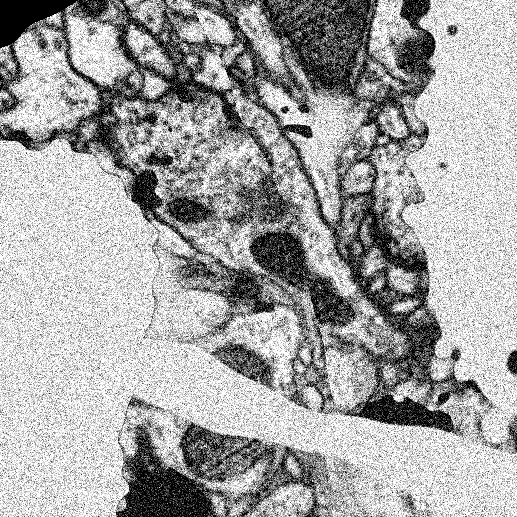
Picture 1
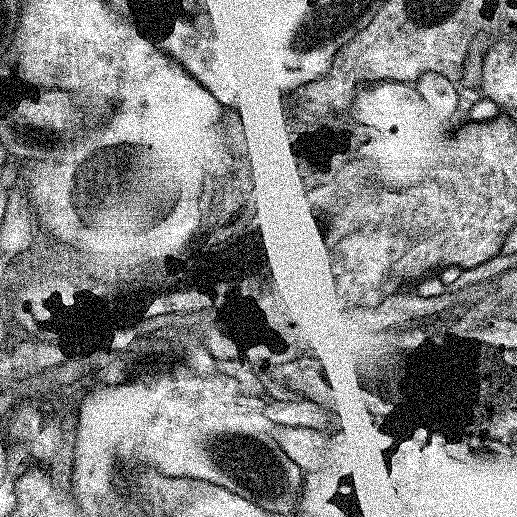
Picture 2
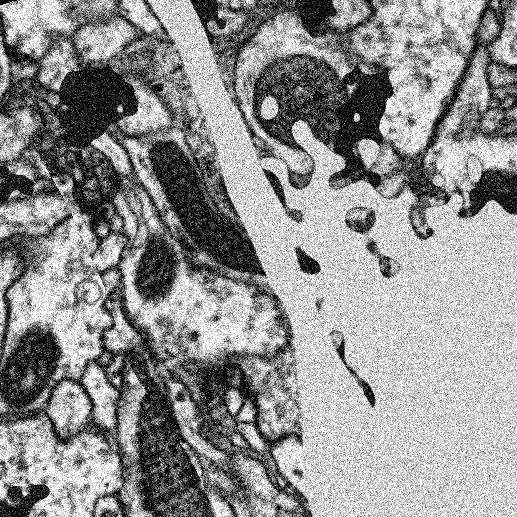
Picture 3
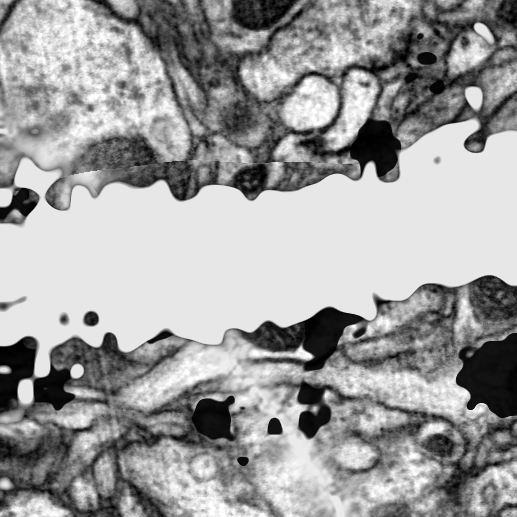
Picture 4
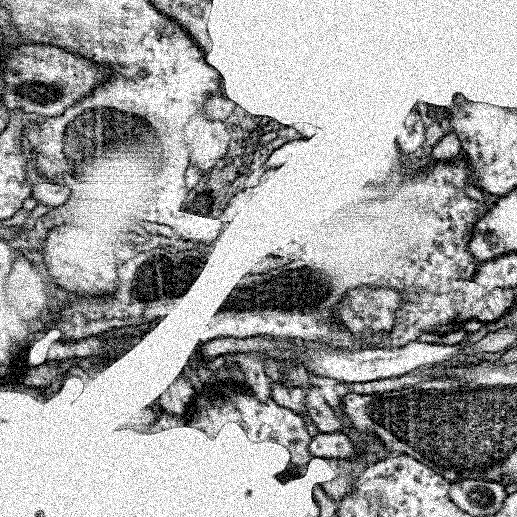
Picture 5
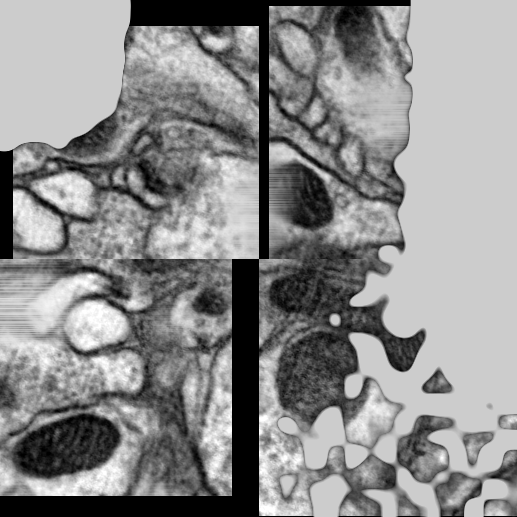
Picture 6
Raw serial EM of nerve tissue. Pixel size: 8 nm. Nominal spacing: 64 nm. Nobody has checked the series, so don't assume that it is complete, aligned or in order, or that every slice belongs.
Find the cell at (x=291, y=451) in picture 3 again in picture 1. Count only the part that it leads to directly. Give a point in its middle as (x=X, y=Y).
(x=147, y=50)

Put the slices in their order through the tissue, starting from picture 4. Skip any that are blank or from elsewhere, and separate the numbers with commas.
4, 6, 3, 2, 5, 1

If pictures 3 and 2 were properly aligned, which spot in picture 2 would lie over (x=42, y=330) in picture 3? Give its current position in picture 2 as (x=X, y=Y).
(x=221, y=447)

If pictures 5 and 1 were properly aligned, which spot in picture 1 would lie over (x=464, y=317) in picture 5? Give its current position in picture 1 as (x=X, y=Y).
(x=228, y=123)

